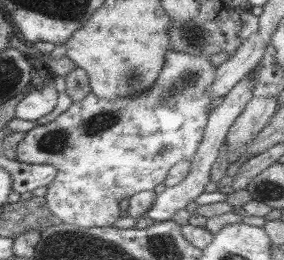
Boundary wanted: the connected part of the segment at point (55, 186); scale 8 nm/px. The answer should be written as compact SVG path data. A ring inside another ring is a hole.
M166 51L163 64L152 88L141 94L108 101L94 93L73 103L66 112L44 126L34 126L18 144L16 158L27 164L48 164L58 170L54 181L48 185L46 204L62 220L81 228L109 227L120 218L120 201L129 199L134 193L153 190L164 183L170 168L182 160L191 162L201 144L204 130L209 121L210 102L207 90L216 77L218 66L212 65L209 57L188 52Z

